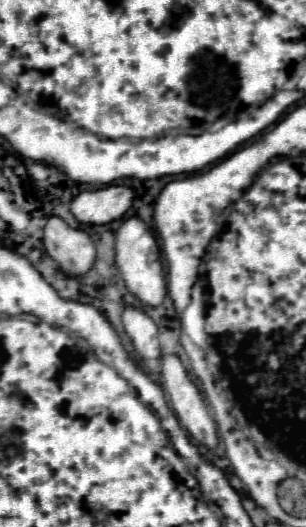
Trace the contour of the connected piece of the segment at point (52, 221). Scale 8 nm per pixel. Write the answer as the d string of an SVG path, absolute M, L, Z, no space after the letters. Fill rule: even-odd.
M58 216L46 220L42 242L46 252L70 276L86 274L94 264L96 248L86 230L72 228Z

